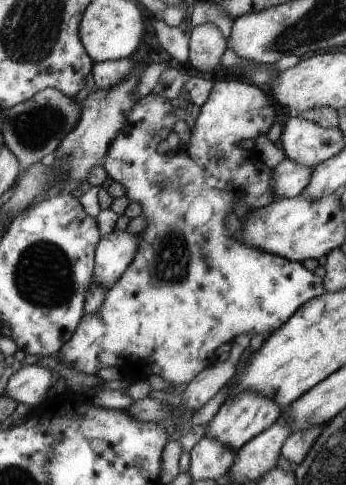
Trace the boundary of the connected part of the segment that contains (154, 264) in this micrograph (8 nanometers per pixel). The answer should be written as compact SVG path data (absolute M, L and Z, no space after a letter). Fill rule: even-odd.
M236 80L216 81L214 83L213 91L210 93L210 99L207 100L205 104L200 106L200 114L196 119L194 129L191 131L191 140L189 141L189 144L181 144L181 149L179 149L179 151L176 151L175 154L170 152L166 155L160 155L157 152L157 145L159 145L160 141L166 139L167 133L169 133L169 131L167 131L167 123L165 123L165 121L167 121L167 117L165 117L165 104L167 102L168 101L165 100L164 97L159 97L158 95L155 95L153 93L146 95L145 97L143 97L141 101L138 101L138 103L134 105L134 109L130 112L126 127L120 132L120 135L110 145L110 151L108 152L107 157L105 157L105 163L103 163L102 165L106 169L109 181L118 181L119 183L121 183L121 185L123 185L123 187L125 187L127 191L127 194L125 196L127 196L130 199L130 201L141 203L142 213L146 215L146 220L148 221L148 224L147 227L145 228L145 231L142 231L141 235L139 235L140 242L138 245L138 249L135 252L135 257L133 258L133 261L127 266L127 269L123 272L123 275L121 275L121 277L110 287L109 295L106 295L106 301L104 302L102 307L99 308L98 311L95 312L94 314L85 314L82 317L82 321L78 325L77 331L74 333L73 336L71 336L70 341L63 348L61 348L55 355L59 362L63 364L65 367L76 369L77 371L81 371L81 373L97 375L98 371L100 369L103 369L103 367L113 366L119 368L122 371L123 376L130 377L132 381L138 381L139 379L147 379L151 375L157 374L161 375L161 377L163 377L163 379L169 384L174 384L174 386L187 385L188 383L191 383L191 381L193 381L193 379L195 379L195 377L197 377L197 375L199 375L199 373L201 373L203 369L212 366L213 363L215 363L215 349L217 349L217 347L219 347L221 343L227 343L231 341L231 339L235 339L235 337L237 337L240 333L250 333L252 337L254 337L257 333L261 333L264 336L264 339L267 339L269 334L272 334L278 327L281 327L283 324L285 324L286 321L289 320L290 317L293 316L294 313L297 312L298 309L301 308L303 304L313 300L314 297L322 296L323 293L326 292L326 286L324 285L323 278L320 276L317 277L317 275L315 275L315 272L313 271L307 271L307 268L305 268L305 266L303 266L302 263L295 263L295 261L293 260L288 260L285 259L284 257L273 255L255 249L254 247L248 246L247 244L244 244L243 242L239 241L236 238L233 239L233 237L229 237L229 235L227 235L227 229L225 229L225 215L233 213L233 203L235 203L236 201L244 199L248 203L249 207L253 209L266 206L267 204L270 204L273 200L281 198L272 191L273 169L269 169L269 167L267 167L265 163L261 163L260 159L255 159L255 157L253 157L253 150L246 150L237 147L237 143L239 143L240 141L245 141L245 139L256 139L261 134L267 135L269 127L271 127L271 125L273 125L273 121L275 121L275 109L273 109L271 97L269 97L267 93L263 93L263 91L261 91L261 89L256 85L247 85L247 83L242 83L241 81ZM197 199L205 199L205 203L209 203L209 205L211 205L211 211L213 211L213 213L211 213L209 221L205 221L205 223L203 223L203 221L195 221L195 225L191 225L193 229L191 229L191 233L189 233L189 219L187 219L187 213L191 213L191 217L193 217L193 215L197 215L197 217L199 217L199 213L203 211L203 205L199 205L199 201L197 201Z

